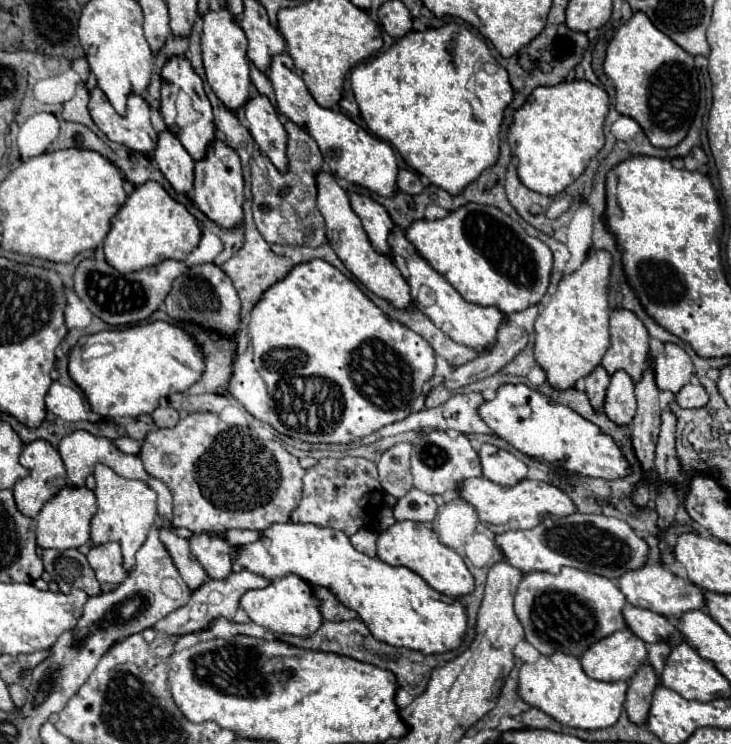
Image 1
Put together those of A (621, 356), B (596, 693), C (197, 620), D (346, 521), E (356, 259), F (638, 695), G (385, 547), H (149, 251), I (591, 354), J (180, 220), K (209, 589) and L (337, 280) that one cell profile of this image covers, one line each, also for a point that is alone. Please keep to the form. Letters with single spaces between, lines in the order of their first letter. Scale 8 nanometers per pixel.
A
B
C K
D
E
F
G
H J
I
L

